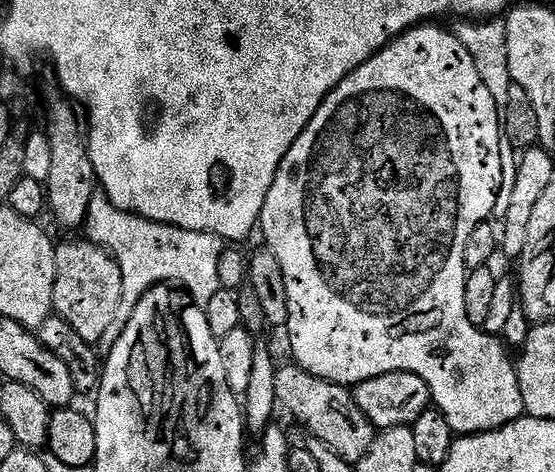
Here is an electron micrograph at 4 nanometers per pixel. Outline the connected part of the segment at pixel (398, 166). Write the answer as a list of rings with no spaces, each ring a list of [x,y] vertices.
[[[420,24],[414,26],[412,30],[406,30],[400,38],[394,38],[384,50],[373,55],[365,64],[358,66],[349,76],[345,76],[345,80],[341,80],[341,84],[337,84],[337,88],[333,88],[333,92],[329,92],[327,99],[317,108],[313,120],[309,120],[305,132],[301,132],[301,136],[297,136],[293,148],[289,148],[285,160],[281,160],[279,171],[273,180],[273,188],[269,188],[269,196],[265,196],[261,231],[263,230],[264,238],[262,241],[267,249],[271,250],[273,256],[277,258],[285,280],[285,296],[289,304],[285,333],[291,337],[291,354],[295,357],[292,358],[294,365],[321,380],[336,382],[339,386],[348,388],[354,388],[359,382],[369,380],[373,376],[385,376],[389,372],[413,372],[417,376],[421,376],[421,380],[425,380],[425,384],[429,384],[432,403],[443,413],[445,420],[449,420],[449,428],[455,431],[456,435],[466,436],[468,434],[484,434],[490,430],[501,428],[505,424],[524,417],[525,411],[521,400],[521,388],[519,387],[519,371],[508,347],[496,335],[487,334],[482,328],[474,326],[469,320],[469,316],[465,316],[465,284],[469,273],[465,264],[465,244],[469,241],[469,235],[472,234],[473,228],[477,228],[483,222],[488,221],[492,217],[490,214],[494,212],[495,205],[498,202],[500,205],[501,202],[498,190],[503,186],[503,150],[505,151],[505,143],[501,133],[501,106],[500,103],[493,100],[493,96],[489,96],[489,88],[485,88],[485,84],[481,80],[481,76],[477,72],[477,64],[473,64],[473,56],[469,56],[469,48],[465,48],[465,44],[461,44],[461,40],[457,40],[457,36],[450,29],[442,30],[439,26],[442,25]]]

